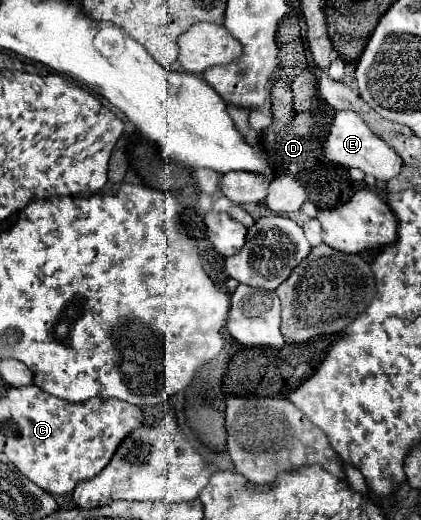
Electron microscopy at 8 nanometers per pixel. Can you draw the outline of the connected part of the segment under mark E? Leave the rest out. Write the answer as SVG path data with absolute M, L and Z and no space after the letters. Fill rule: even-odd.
M337 111L331 125L331 133L325 143L325 159L343 167L357 167L367 175L373 175L377 181L389 181L401 171L401 157L389 147L381 137L377 137L355 111Z

